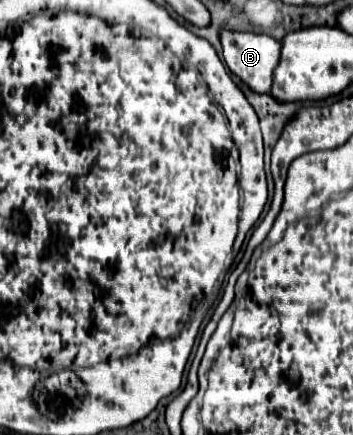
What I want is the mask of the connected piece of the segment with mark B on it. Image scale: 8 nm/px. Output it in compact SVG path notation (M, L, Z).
M221 30L219 38L221 38L221 46L223 46L223 58L225 58L225 64L229 66L229 70L235 76L239 76L247 86L251 86L255 92L269 92L271 74L279 60L279 42L267 34L233 32L233 30Z

